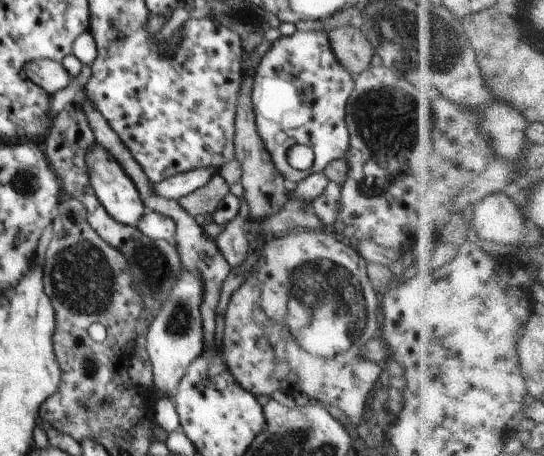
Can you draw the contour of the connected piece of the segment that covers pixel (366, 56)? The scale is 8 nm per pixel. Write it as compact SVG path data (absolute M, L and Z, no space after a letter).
M342 23L329 31L328 38L334 56L353 77L357 77L368 67L375 55L374 48L364 36L362 29Z

